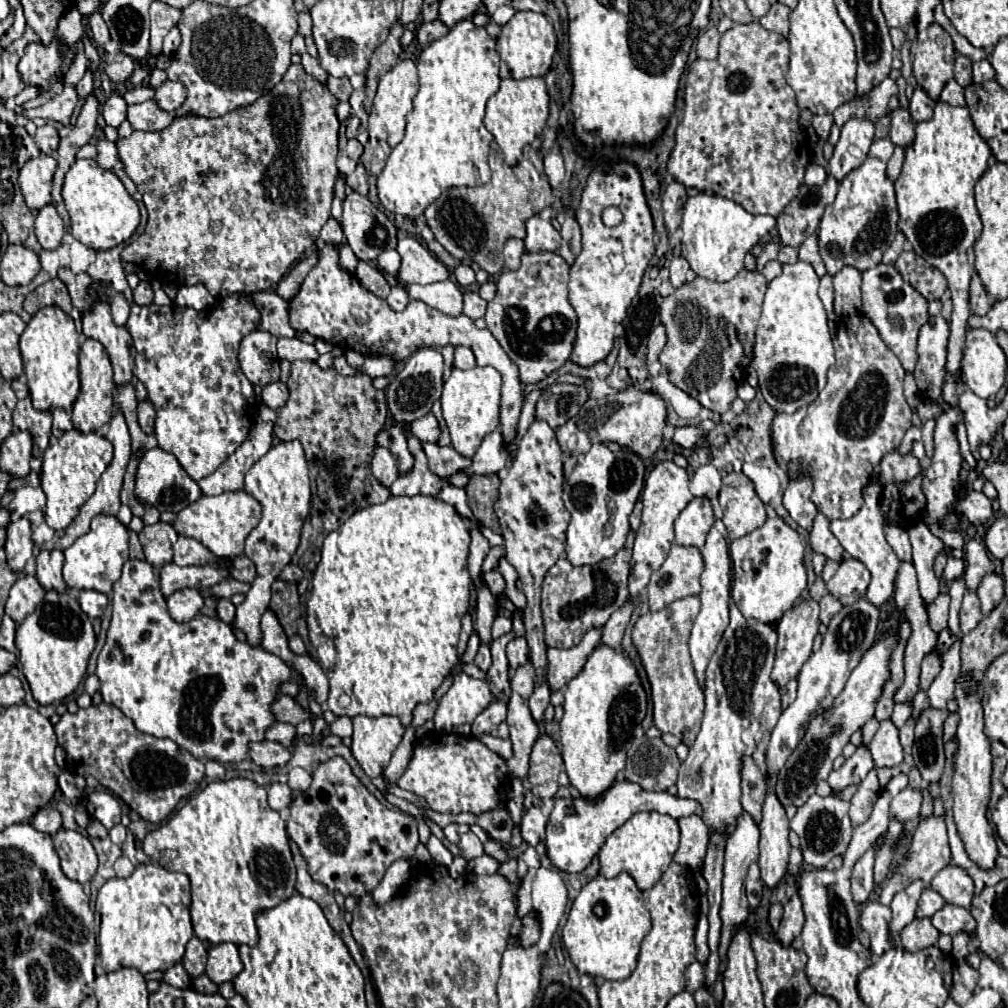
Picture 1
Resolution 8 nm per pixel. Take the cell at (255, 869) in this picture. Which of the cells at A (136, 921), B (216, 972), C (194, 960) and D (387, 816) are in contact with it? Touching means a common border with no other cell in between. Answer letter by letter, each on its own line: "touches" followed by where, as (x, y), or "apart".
A: touches (190, 890)
B: touches (224, 942)
C: touches (202, 940)
D: touches (286, 828)

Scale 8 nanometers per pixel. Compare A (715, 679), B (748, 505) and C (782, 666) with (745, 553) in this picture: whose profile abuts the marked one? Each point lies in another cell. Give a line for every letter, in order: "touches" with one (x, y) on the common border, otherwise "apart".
A: touches (750, 617)
B: touches (748, 532)
C: touches (789, 609)

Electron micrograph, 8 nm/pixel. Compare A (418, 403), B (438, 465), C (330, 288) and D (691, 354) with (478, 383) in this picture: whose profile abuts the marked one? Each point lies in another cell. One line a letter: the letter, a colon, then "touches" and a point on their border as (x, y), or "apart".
A: touches (441, 391)
B: touches (459, 452)
C: touches (499, 389)
D: apart

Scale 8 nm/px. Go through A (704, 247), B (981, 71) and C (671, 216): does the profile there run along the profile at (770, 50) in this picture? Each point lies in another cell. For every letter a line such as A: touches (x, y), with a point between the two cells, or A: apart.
A: touches (738, 204)
B: apart
C: touches (680, 182)

